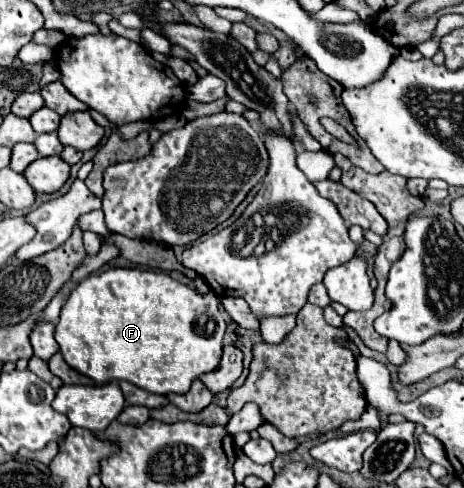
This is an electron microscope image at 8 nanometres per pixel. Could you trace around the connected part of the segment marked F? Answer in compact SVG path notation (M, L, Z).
M110 268L102 274L92 274L88 276L86 280L82 280L70 294L70 298L66 300L66 304L62 306L62 312L60 312L60 320L56 324L56 342L60 346L60 352L66 360L68 366L72 366L76 372L92 378L94 382L98 384L104 384L104 382L120 382L120 380L126 380L134 386L140 386L142 390L148 390L152 394L170 394L170 392L178 392L178 394L184 394L190 384L206 374L206 372L212 372L216 370L218 362L220 362L220 356L222 356L222 336L224 336L224 330L226 330L226 322L224 318L220 316L218 312L218 306L214 304L214 300L210 300L208 296L204 298L202 294L198 294L192 286L186 286L186 284L180 284L178 280L170 278L168 274L164 272L154 272L154 270L140 270L140 268Z

